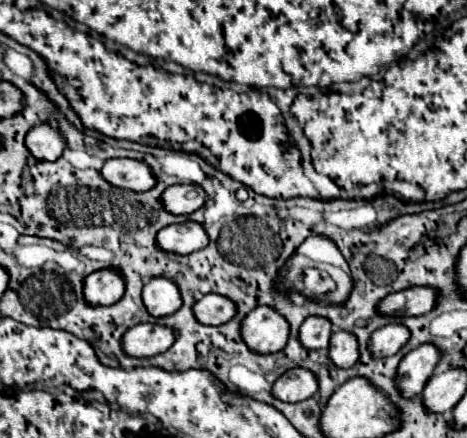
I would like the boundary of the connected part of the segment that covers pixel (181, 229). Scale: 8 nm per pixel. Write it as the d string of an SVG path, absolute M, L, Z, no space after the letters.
M183 222L183 224L171 224L157 232L155 244L163 248L163 252L171 254L191 254L195 250L201 250L209 244L209 238L205 234L205 228L197 222Z

